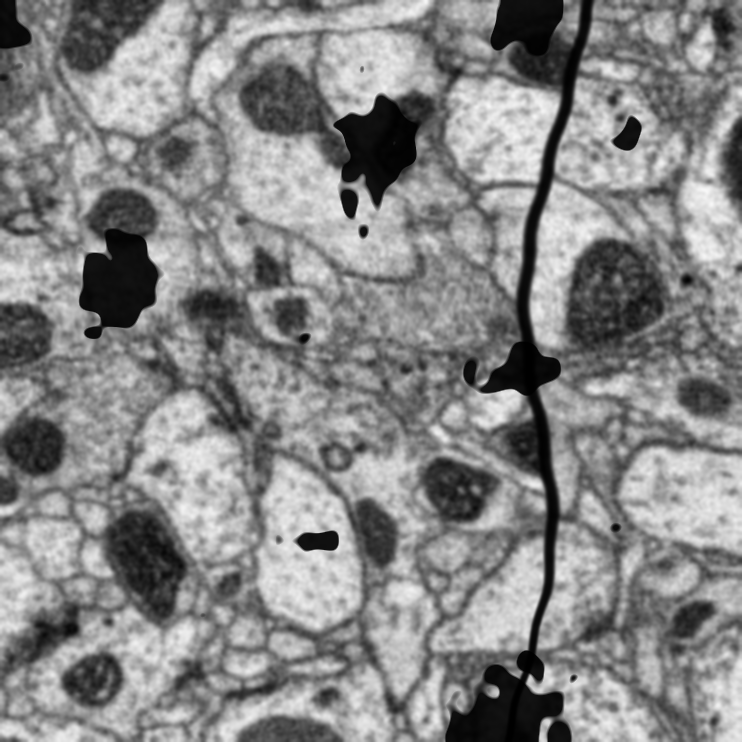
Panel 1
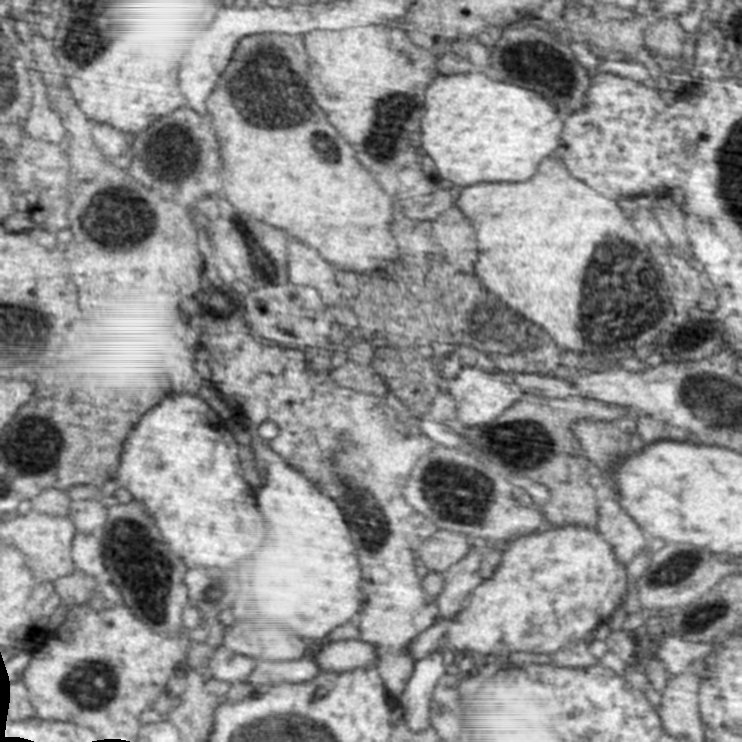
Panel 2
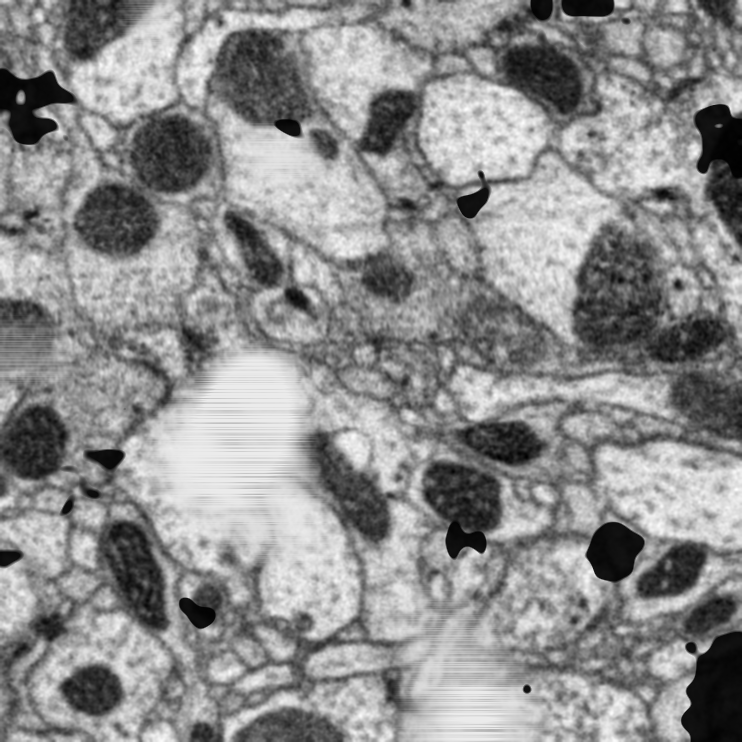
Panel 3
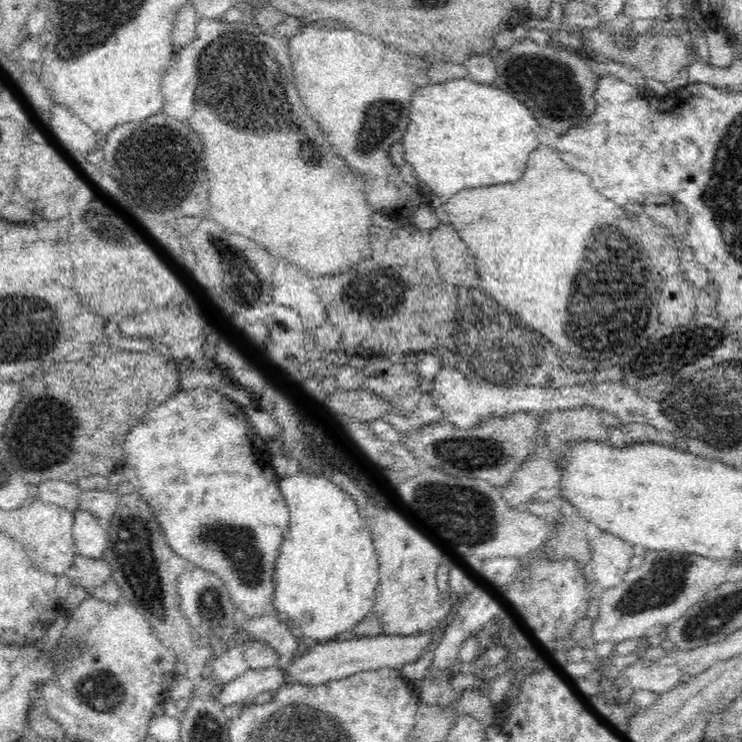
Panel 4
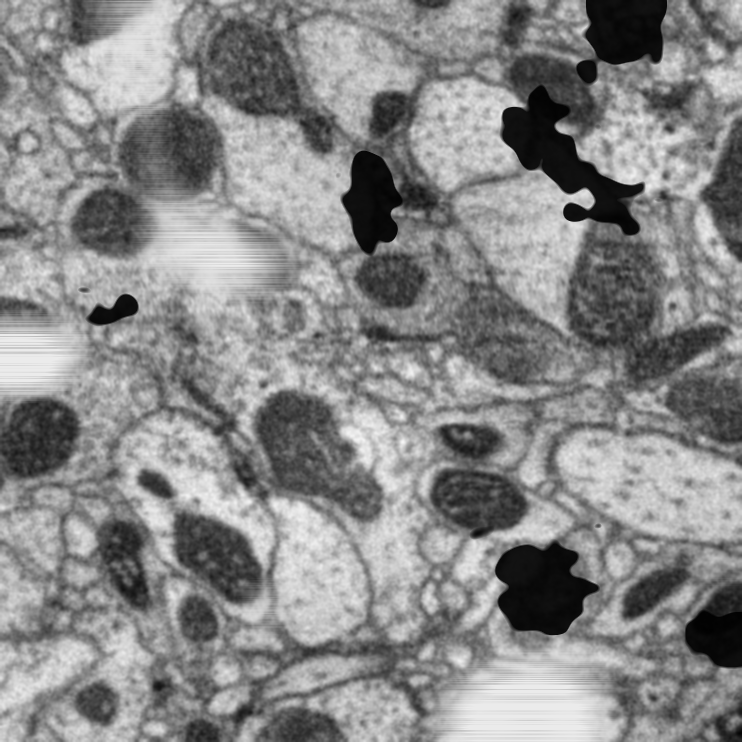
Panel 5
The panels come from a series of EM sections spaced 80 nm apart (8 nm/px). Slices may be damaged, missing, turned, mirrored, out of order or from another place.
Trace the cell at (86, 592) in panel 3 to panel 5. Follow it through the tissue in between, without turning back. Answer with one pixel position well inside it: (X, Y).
(77, 575)

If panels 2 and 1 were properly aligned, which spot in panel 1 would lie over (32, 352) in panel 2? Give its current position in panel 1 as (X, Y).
(35, 352)

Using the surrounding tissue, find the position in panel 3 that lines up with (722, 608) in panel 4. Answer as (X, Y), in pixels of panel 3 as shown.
(730, 600)

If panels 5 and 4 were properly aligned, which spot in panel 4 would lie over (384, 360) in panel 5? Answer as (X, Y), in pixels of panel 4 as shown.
(365, 377)

